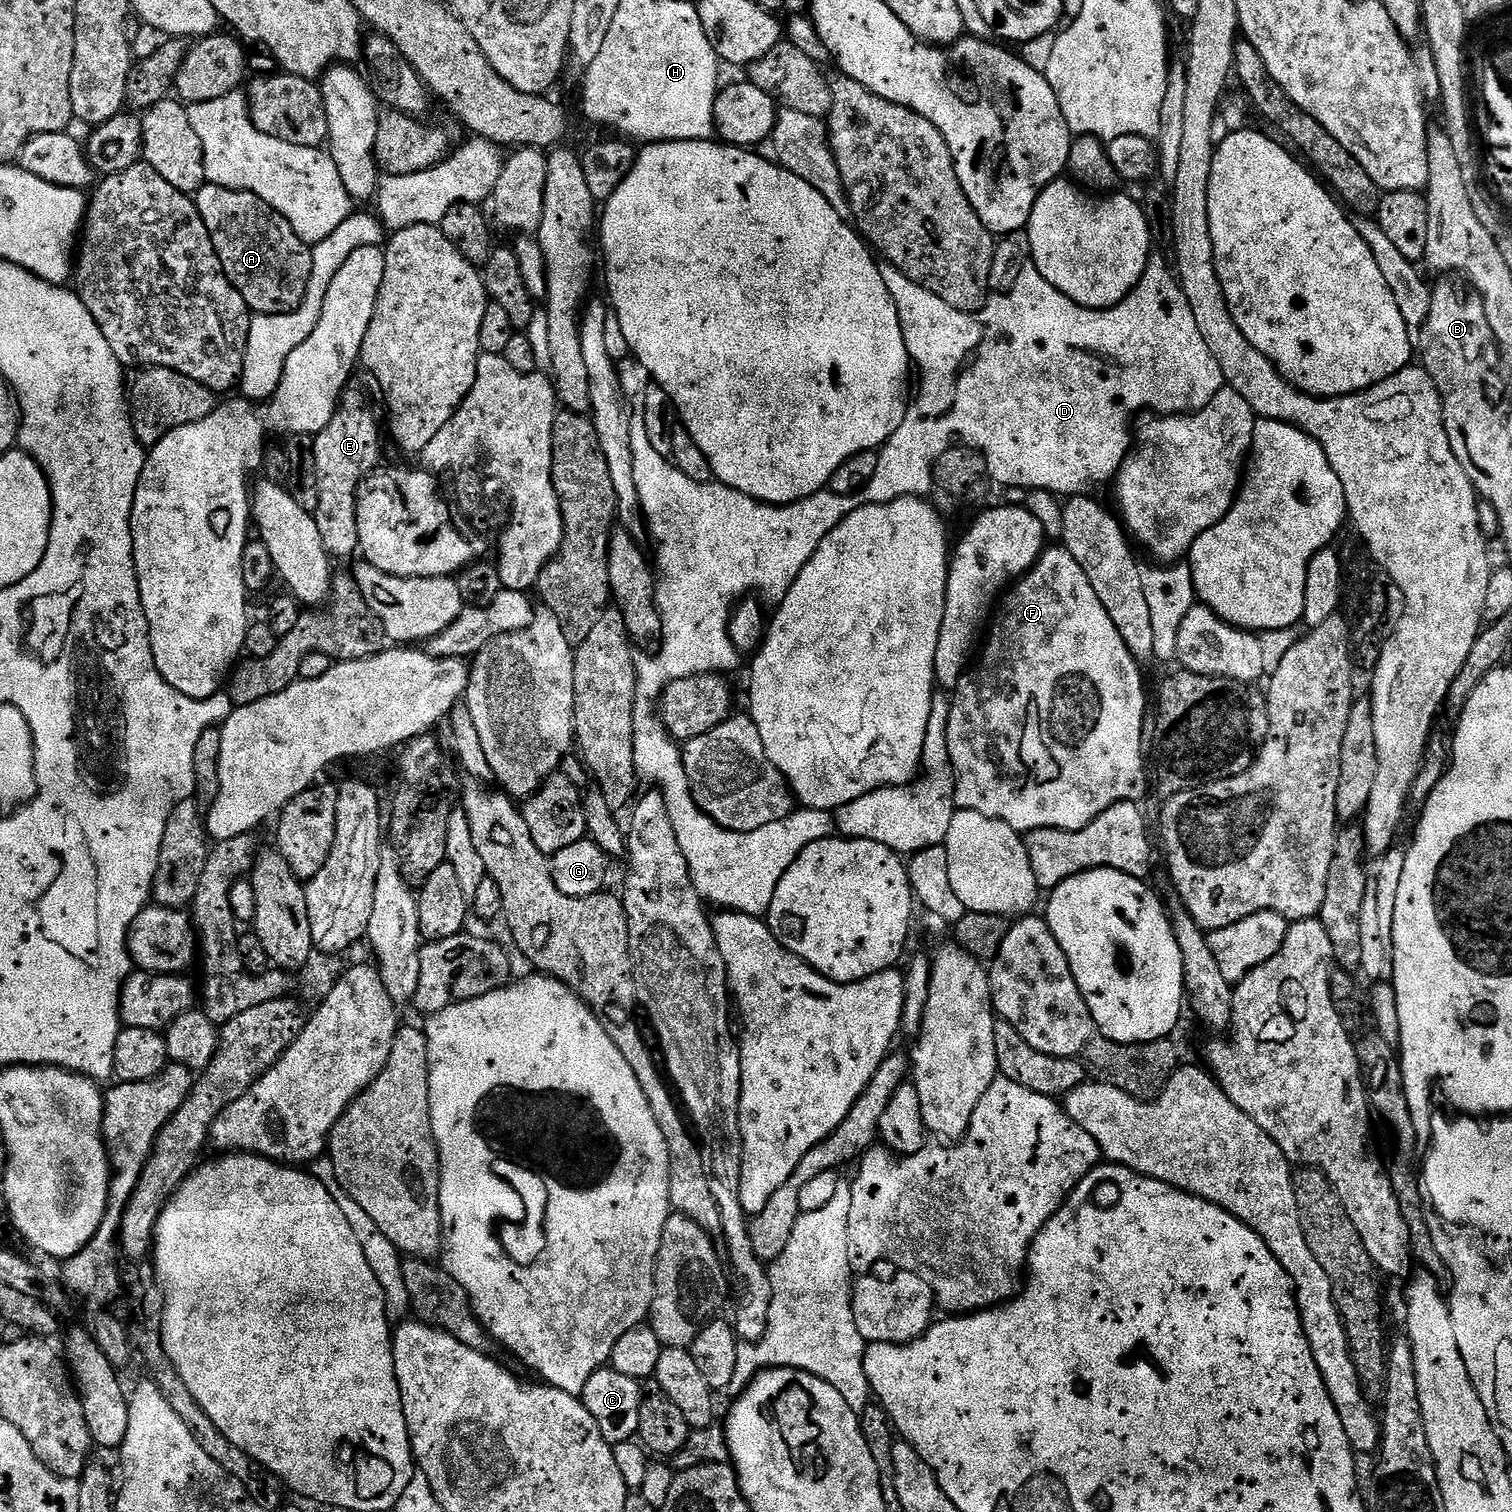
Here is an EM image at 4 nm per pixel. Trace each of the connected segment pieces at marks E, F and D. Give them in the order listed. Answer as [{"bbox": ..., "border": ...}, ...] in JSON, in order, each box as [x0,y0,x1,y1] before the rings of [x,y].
[{"bbox":[311,375,382,558],"border":[[[353,375],[352,379],[348,381],[348,385],[344,388],[344,393],[340,396],[340,403],[336,405],[336,412],[330,418],[330,422],[327,424],[321,432],[316,433],[314,437],[314,443],[311,445],[312,458],[314,461],[314,473],[316,472],[316,485],[314,485],[314,491],[316,493],[316,511],[314,513],[316,522],[318,524],[318,534],[322,536],[322,546],[326,546],[329,557],[337,558],[336,556],[356,556],[360,539],[358,538],[358,518],[356,517],[356,491],[360,488],[360,483],[364,481],[365,476],[377,471],[378,465],[376,464],[380,460],[380,428],[382,432],[382,424],[376,421],[376,412],[372,409],[372,392],[374,396],[374,388],[371,383],[364,384],[365,377],[363,375]]]},{"bbox":[946,546,1150,834],"border":[[[1063,546],[1045,547],[1040,561],[1011,585],[1010,591],[1003,597],[991,621],[983,648],[979,653],[980,665],[977,668],[969,667],[965,671],[950,696],[952,709],[950,722],[946,726],[946,742],[952,759],[952,778],[956,782],[957,809],[965,808],[974,810],[978,814],[986,814],[986,818],[998,818],[1006,822],[1006,826],[1010,826],[1015,832],[1027,834],[1039,828],[1078,830],[1084,828],[1094,818],[1098,818],[1098,814],[1102,814],[1110,806],[1123,800],[1135,801],[1140,798],[1136,796],[1144,792],[1144,768],[1146,772],[1143,720],[1150,712],[1148,692],[1144,689],[1144,676],[1140,673],[1142,664],[1131,656],[1121,634],[1118,634],[1117,627],[1094,594],[1085,571],[1078,566]]]},{"bbox":[630,254,1226,917],"border":[[[1154,254],[1148,259],[1148,265],[1138,282],[1138,286],[1122,303],[1116,304],[1112,308],[1083,308],[1081,304],[1074,303],[1070,298],[1066,298],[1066,294],[1062,294],[1057,288],[1050,286],[1050,282],[1046,282],[1046,278],[1042,278],[1040,271],[1031,262],[1022,266],[1021,277],[1018,278],[1018,282],[1015,283],[1014,288],[1007,295],[993,295],[979,312],[954,310],[954,306],[942,302],[942,298],[938,298],[938,294],[934,294],[923,288],[918,282],[906,278],[906,274],[902,274],[895,266],[887,262],[880,264],[880,273],[882,274],[882,282],[886,282],[886,290],[890,290],[890,298],[894,298],[894,306],[898,306],[898,318],[902,322],[902,334],[906,338],[909,361],[914,365],[915,371],[916,368],[920,371],[920,393],[917,396],[915,393],[914,399],[909,403],[906,418],[902,418],[902,426],[898,426],[898,430],[894,430],[894,434],[884,443],[884,447],[879,449],[877,473],[855,495],[843,496],[825,490],[815,492],[810,498],[799,500],[793,504],[761,504],[759,500],[750,498],[733,488],[728,488],[725,484],[719,482],[703,484],[702,482],[694,482],[694,478],[686,478],[686,474],[682,474],[682,470],[678,470],[669,457],[658,454],[658,450],[654,450],[654,446],[650,446],[650,438],[646,434],[643,419],[636,418],[632,422],[630,450],[634,456],[634,486],[638,486],[638,498],[644,511],[647,535],[650,540],[652,536],[653,542],[656,543],[656,560],[654,558],[654,568],[658,573],[656,604],[660,610],[660,636],[662,637],[662,643],[664,642],[657,656],[642,656],[642,654],[636,656],[634,762],[636,763],[637,773],[643,779],[645,776],[650,782],[648,784],[659,789],[661,795],[665,798],[666,810],[669,811],[670,822],[673,823],[674,835],[682,848],[683,857],[689,864],[690,878],[693,880],[697,894],[699,894],[700,899],[709,905],[711,905],[710,903],[717,904],[717,909],[720,910],[741,912],[747,916],[767,917],[770,902],[774,902],[774,890],[778,890],[778,882],[782,882],[782,874],[786,874],[786,870],[790,870],[790,866],[794,866],[798,854],[802,854],[802,850],[806,850],[806,846],[810,846],[819,840],[827,840],[833,835],[833,813],[822,808],[801,807],[799,810],[793,810],[788,815],[787,820],[774,822],[762,832],[728,832],[722,826],[718,826],[696,805],[696,800],[693,799],[691,789],[688,786],[681,745],[668,735],[663,722],[660,721],[658,701],[674,680],[709,674],[729,674],[728,672],[734,671],[739,666],[742,653],[736,649],[728,633],[728,624],[732,620],[732,613],[738,601],[749,594],[759,594],[765,601],[779,602],[783,600],[790,590],[794,578],[798,578],[798,574],[802,574],[802,566],[806,566],[806,562],[810,562],[810,558],[814,558],[814,550],[818,550],[818,546],[822,546],[822,538],[826,538],[826,534],[830,534],[830,530],[834,530],[834,526],[838,526],[851,512],[858,510],[863,504],[885,504],[907,496],[927,497],[929,495],[927,492],[933,491],[934,488],[932,470],[936,467],[936,459],[942,454],[946,454],[946,450],[950,450],[953,446],[975,448],[976,451],[983,454],[986,458],[988,476],[991,479],[996,479],[1004,488],[1037,488],[1040,492],[1084,494],[1090,490],[1087,488],[1096,488],[1099,484],[1111,485],[1115,481],[1122,462],[1128,456],[1134,443],[1130,425],[1137,414],[1143,413],[1145,410],[1161,416],[1182,416],[1201,412],[1226,387],[1222,366],[1218,366],[1218,358],[1214,358],[1214,354],[1210,354],[1210,346],[1206,346],[1206,338],[1202,338],[1202,330],[1198,330],[1198,322],[1194,322],[1194,310],[1190,306],[1190,302],[1186,302],[1186,294],[1182,290],[1179,279],[1170,267],[1169,261],[1167,264],[1160,257],[1160,254]]]}]

